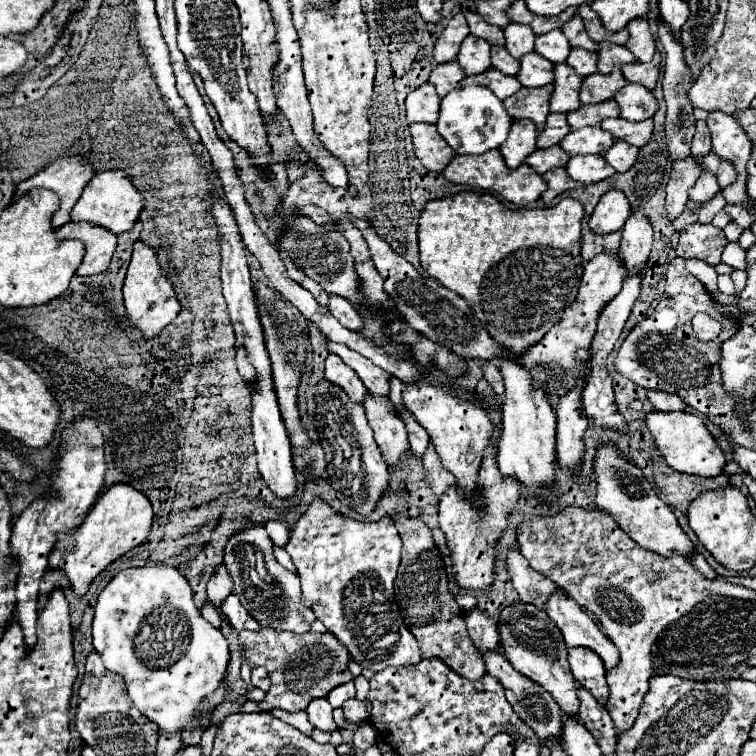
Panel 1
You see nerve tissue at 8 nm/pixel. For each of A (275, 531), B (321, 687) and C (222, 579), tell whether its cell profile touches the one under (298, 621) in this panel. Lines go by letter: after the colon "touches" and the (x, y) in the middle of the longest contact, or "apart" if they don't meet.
A: touches (268, 534)
B: touches (284, 629)
C: touches (230, 574)

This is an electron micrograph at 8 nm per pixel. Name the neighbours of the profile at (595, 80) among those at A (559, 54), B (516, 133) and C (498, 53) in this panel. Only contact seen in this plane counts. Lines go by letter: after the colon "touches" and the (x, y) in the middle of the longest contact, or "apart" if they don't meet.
A: apart
B: apart
C: apart

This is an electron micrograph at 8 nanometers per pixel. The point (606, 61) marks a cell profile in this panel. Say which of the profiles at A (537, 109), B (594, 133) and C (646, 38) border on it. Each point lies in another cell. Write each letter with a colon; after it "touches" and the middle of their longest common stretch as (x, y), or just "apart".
A: apart
B: apart
C: touches (630, 52)

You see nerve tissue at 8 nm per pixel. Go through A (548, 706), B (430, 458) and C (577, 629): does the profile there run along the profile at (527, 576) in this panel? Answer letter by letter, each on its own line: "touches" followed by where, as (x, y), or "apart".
A: apart
B: apart
C: touches (548, 597)

